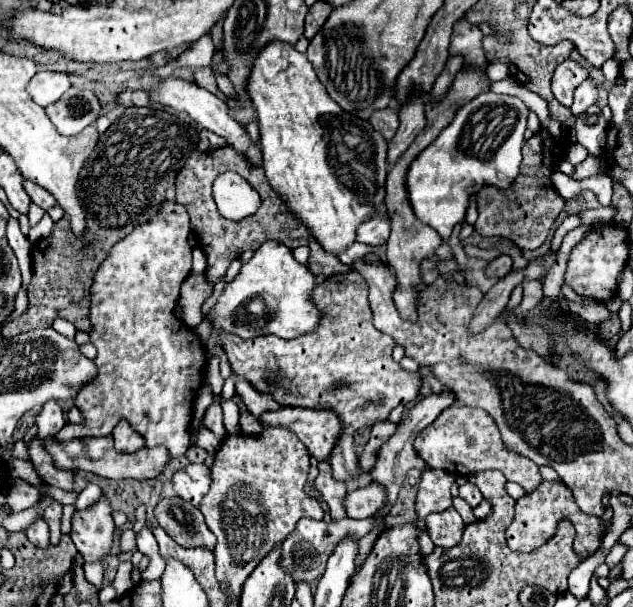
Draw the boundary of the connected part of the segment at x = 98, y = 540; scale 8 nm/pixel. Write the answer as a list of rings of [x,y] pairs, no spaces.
[[[106,497],[72,517],[72,541],[84,557],[84,563],[104,561],[110,555],[114,531],[112,509]]]

